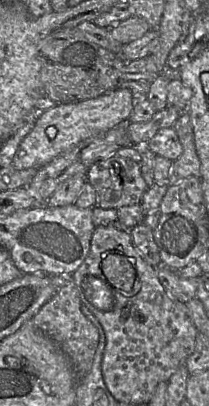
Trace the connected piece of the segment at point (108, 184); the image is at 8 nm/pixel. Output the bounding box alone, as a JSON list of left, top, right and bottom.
[87,146,149,209]

